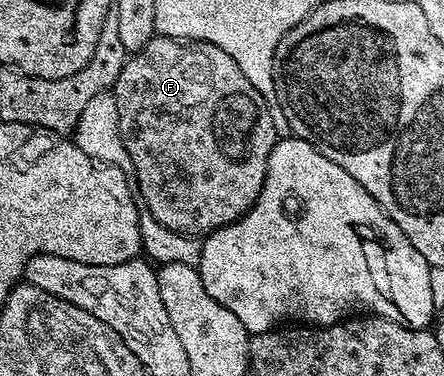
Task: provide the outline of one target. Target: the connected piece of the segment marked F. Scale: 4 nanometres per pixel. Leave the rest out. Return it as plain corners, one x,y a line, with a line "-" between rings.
159,35
152,37
150,43
146,43
146,47
142,47
125,60
122,75
118,75
114,86
115,93
114,112
118,115
120,138
130,155
130,163
134,163
135,177
138,179
139,200
142,202
143,208
148,209
150,215
154,215
154,219
158,219
158,223
162,223
162,227
180,234
181,237
203,238
214,232
215,229
234,223
254,207
254,203
262,191
262,183
266,179
270,151
274,151
278,140
278,126
270,115
270,102
256,90
254,83
250,83
250,79
246,79
246,75
242,75
238,63
234,63
234,59
230,55
226,55
226,51
222,51
222,47
214,47
205,41
177,41
174,37

